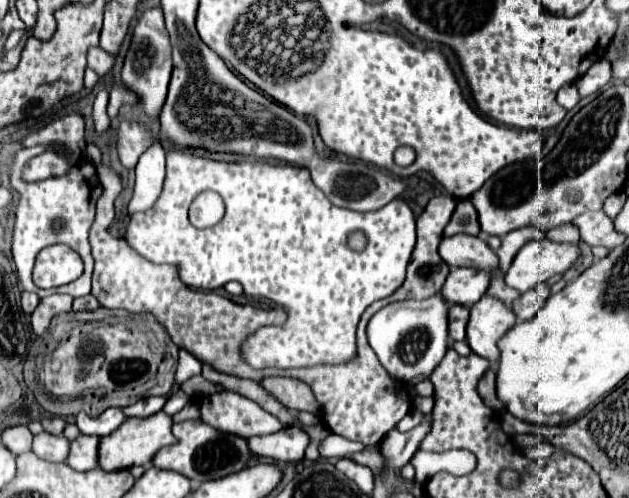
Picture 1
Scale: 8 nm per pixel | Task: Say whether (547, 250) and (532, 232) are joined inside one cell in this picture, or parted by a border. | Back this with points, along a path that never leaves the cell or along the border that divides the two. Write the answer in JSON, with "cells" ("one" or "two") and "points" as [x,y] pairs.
{"cells":"two","points":[[504,276],[509,271],[514,257],[525,245],[525,242],[542,240],[545,236]]}

